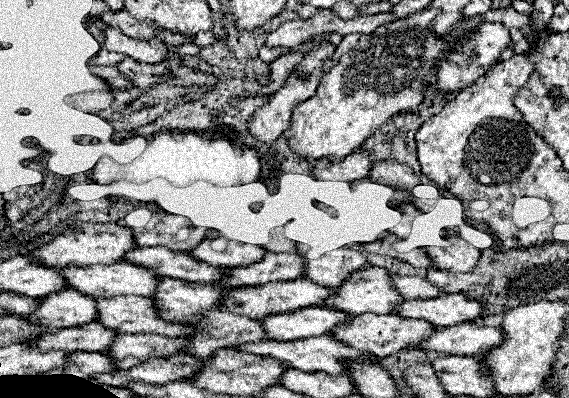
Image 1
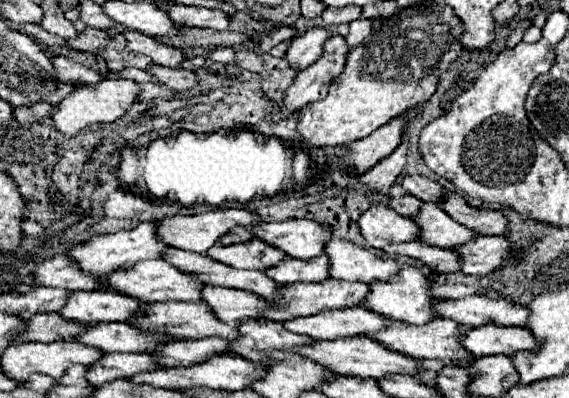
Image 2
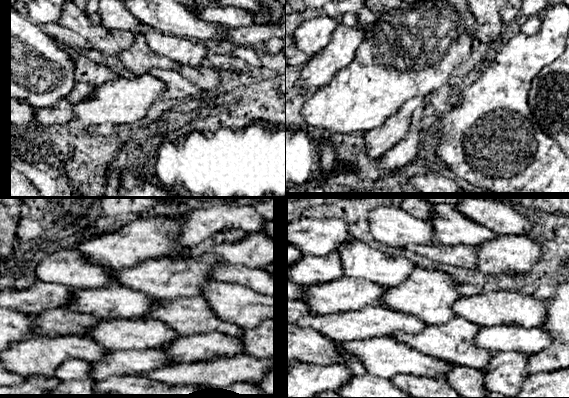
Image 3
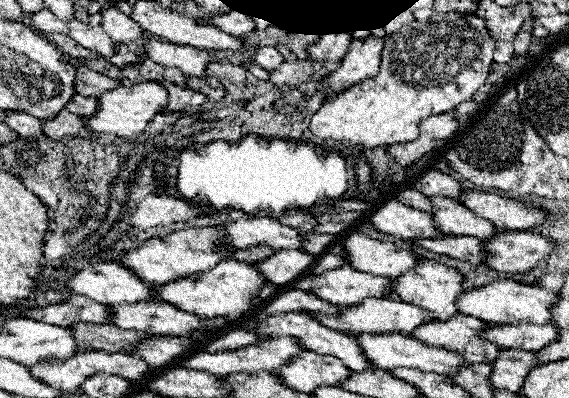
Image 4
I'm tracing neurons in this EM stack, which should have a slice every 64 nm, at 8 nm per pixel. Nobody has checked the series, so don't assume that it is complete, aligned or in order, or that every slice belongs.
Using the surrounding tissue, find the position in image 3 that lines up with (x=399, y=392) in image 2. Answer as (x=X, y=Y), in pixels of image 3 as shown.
(x=402, y=391)

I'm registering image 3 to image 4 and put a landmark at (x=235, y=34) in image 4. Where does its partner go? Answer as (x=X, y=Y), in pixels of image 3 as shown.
(x=243, y=27)

